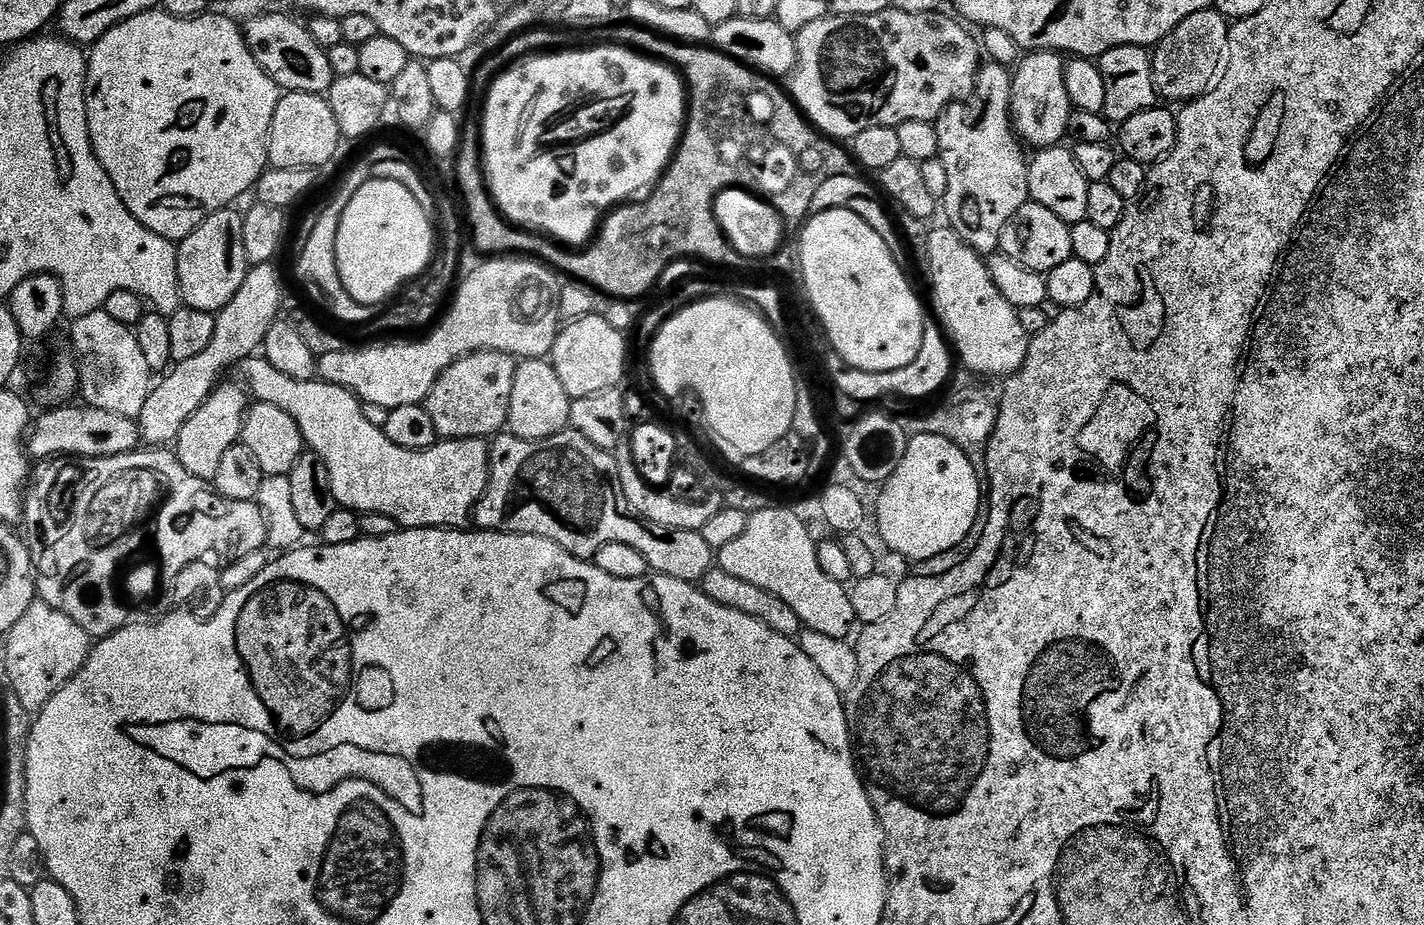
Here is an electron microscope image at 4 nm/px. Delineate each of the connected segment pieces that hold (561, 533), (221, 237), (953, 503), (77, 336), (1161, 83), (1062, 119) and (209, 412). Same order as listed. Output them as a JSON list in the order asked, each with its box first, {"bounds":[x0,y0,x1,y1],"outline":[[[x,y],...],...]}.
[{"bounds":[474,444,714,582],"outline":[[[492,444],[490,448],[490,463],[488,465],[488,486],[484,490],[484,495],[480,497],[480,502],[476,505],[474,509],[474,524],[476,520],[475,527],[480,530],[493,530],[500,534],[511,534],[517,538],[535,538],[540,542],[547,542],[549,544],[555,545],[561,553],[567,554],[569,551],[572,555],[578,556],[584,560],[591,561],[595,556],[598,555],[604,547],[609,547],[610,545],[619,546],[622,548],[633,548],[641,558],[643,558],[645,565],[649,569],[652,568],[656,572],[661,572],[664,576],[669,576],[672,580],[696,580],[696,582],[703,581],[704,576],[714,564],[714,550],[709,547],[707,542],[705,542],[703,535],[696,530],[688,530],[683,533],[684,536],[681,540],[667,540],[664,536],[651,536],[648,532],[643,532],[638,525],[635,524],[637,521],[635,519],[626,520],[620,515],[620,504],[621,501],[618,499],[617,489],[613,484],[591,464],[584,456],[579,456],[572,448],[560,448],[557,452],[536,452],[533,456],[523,456],[520,452],[515,452],[508,444]]]},{"bounds":[176,210,246,313],"outline":[[[225,210],[213,212],[208,219],[192,231],[185,240],[179,241],[176,254],[178,286],[185,309],[198,313],[220,313],[238,294],[244,284],[246,261],[240,235],[244,221],[241,213]]]},{"bounds":[876,439,982,560],"outline":[[[913,439],[898,470],[879,492],[876,528],[885,546],[908,560],[946,555],[971,534],[976,519],[978,524],[982,516],[981,477],[964,451],[949,440]]]},{"bounds":[72,310,152,421],"outline":[[[106,310],[91,312],[73,321],[72,346],[80,375],[78,390],[87,407],[108,412],[123,420],[137,421],[152,389],[152,373],[133,331],[117,322]]]},{"bounds":[1152,14,1228,104],"outline":[[[1219,14],[1191,16],[1155,49],[1152,81],[1161,101],[1173,100],[1180,104],[1183,100],[1199,100],[1213,87],[1214,78],[1222,72],[1222,57],[1228,51],[1228,29],[1225,17]]]},{"bounds":[1012,52,1074,149],"outline":[[[1038,52],[1031,58],[1021,59],[1015,65],[1012,76],[1012,127],[1029,149],[1055,148],[1068,132],[1068,119],[1074,115],[1074,109],[1066,90],[1065,63],[1063,55]]]},{"bounds":[174,383,250,482],"outline":[[[221,383],[206,403],[184,423],[179,438],[174,442],[175,459],[192,479],[201,482],[215,481],[218,466],[222,466],[222,460],[232,448],[237,447],[241,439],[244,418],[250,407],[249,397],[241,387],[234,388],[230,384],[223,384]]]}]

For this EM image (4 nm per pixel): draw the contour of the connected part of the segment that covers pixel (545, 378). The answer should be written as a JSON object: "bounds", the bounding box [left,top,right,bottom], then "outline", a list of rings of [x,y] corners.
{"bounds":[507,360,574,440],"outline":[[[540,360],[521,363],[514,372],[507,431],[512,431],[520,440],[548,440],[569,427],[573,407],[574,402],[558,382],[558,374],[551,363]]]}

